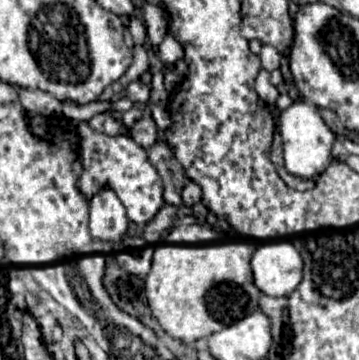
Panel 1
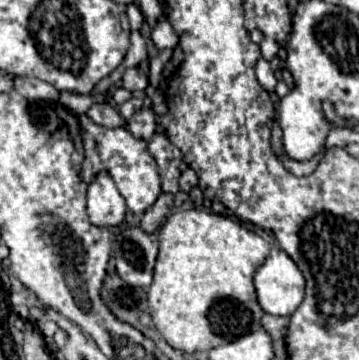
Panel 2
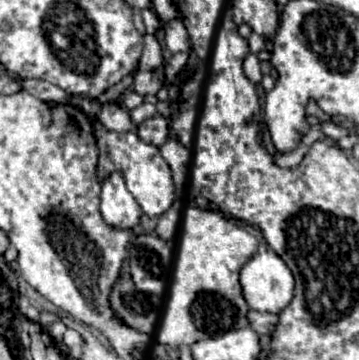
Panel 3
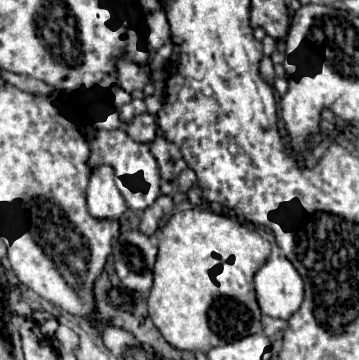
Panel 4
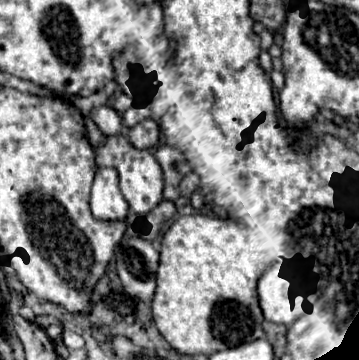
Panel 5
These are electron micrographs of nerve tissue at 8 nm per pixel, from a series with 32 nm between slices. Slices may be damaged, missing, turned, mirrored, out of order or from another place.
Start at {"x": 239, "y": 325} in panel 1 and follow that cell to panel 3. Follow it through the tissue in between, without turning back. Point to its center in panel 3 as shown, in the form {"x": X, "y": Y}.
{"x": 232, "y": 354}

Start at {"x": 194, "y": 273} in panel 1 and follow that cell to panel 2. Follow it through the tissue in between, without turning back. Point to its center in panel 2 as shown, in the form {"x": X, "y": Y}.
{"x": 203, "y": 297}

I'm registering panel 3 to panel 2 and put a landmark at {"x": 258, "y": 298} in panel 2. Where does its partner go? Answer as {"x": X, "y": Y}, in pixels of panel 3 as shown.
{"x": 244, "y": 293}

